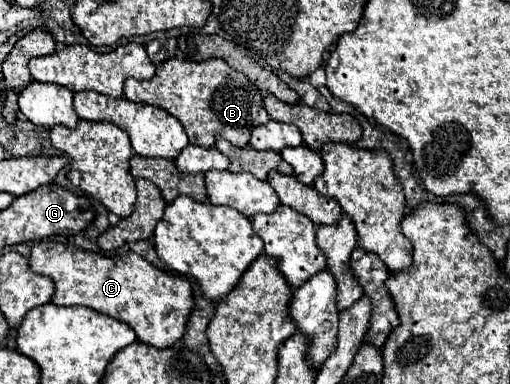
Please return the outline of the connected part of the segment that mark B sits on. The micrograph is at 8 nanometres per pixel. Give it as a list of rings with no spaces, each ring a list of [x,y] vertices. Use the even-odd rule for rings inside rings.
[[[170,58],[158,66],[154,78],[124,82],[124,96],[132,102],[160,106],[178,118],[190,138],[190,144],[212,148],[214,138],[220,134],[234,146],[248,146],[250,132],[268,122],[270,116],[262,106],[260,90],[246,78],[246,74],[230,68],[222,58],[190,62]]]

